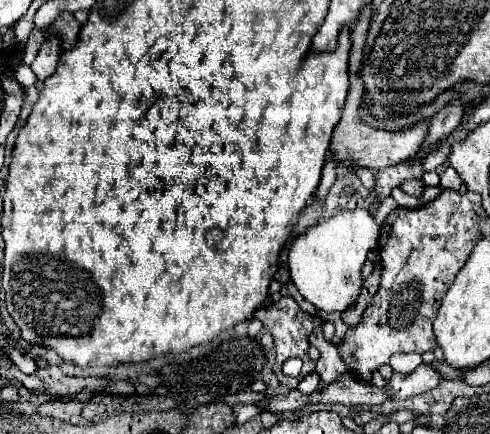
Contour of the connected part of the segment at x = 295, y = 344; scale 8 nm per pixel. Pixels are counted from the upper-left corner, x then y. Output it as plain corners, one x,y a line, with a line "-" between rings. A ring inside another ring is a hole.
282,296
276,304
258,308
258,310
254,312
254,316
256,316
256,318
264,324
264,328
266,328
268,332
272,332
272,336
274,336
274,348
276,348
276,352
278,352
276,362
274,362
274,374
276,374
276,376
280,378
280,382
286,384
288,388
296,388
298,382
300,382
304,376
308,376
308,374
314,372
316,362
306,356
306,350
308,350
308,336
312,334
312,330
314,330
316,326
322,324
322,320
316,318
316,316
312,316
312,314
302,312
300,306
296,304
296,300
290,298
290,296
-
288,358
302,358
302,360
304,360
304,366
302,366
302,372
300,372
298,378
288,378
288,376
282,374
282,364
284,364

